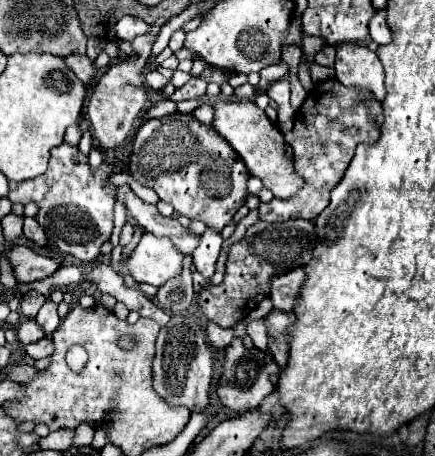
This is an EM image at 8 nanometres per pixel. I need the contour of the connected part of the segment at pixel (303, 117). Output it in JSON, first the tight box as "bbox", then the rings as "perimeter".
{"bbox":[261,78,383,222],"perimeter":[[[337,78],[315,84],[295,114],[293,130],[285,134],[295,152],[295,172],[305,180],[305,186],[293,198],[274,197],[271,202],[261,204],[261,220],[285,222],[289,218],[317,218],[327,208],[331,190],[341,182],[347,166],[351,164],[357,144],[375,144],[379,140],[381,120],[383,106],[367,88],[343,86]]]}

